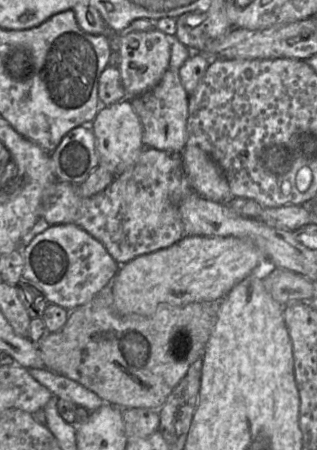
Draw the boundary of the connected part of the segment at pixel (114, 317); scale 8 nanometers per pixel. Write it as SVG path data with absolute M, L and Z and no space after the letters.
M111 282L110 284L107 284L103 289L101 289L98 293L96 293L90 301L71 311L69 313L69 317L67 319L66 324L59 331L53 333L46 333L45 336L41 339L41 341L36 344L44 367L46 369L78 382L85 388L97 394L104 401L104 403L108 403L122 409L147 408L159 410L167 400L170 393L176 387L176 385L186 375L189 367L202 354L204 363L204 350L217 322L220 303L221 300L194 302L184 306L159 307L151 315L120 315L116 312L114 308Z

